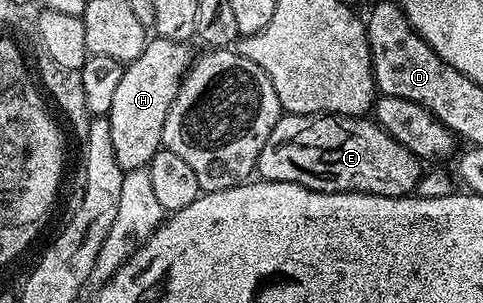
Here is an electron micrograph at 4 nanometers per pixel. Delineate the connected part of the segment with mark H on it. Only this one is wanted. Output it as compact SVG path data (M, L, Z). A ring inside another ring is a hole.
M153 36L146 41L138 58L125 66L123 80L119 80L107 115L115 160L119 160L121 170L148 167L155 152L162 149L163 124L167 120L167 112L181 87L181 79L188 74L195 61L195 54L189 48L189 42L163 40Z

